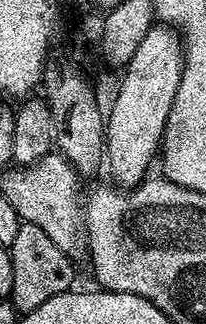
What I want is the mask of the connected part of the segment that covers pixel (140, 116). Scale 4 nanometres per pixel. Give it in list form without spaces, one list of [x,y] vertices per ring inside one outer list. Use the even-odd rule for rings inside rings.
[[[154,25],[146,37],[138,44],[134,57],[122,69],[124,75],[120,79],[120,88],[112,99],[112,112],[106,115],[106,167],[112,170],[112,175],[121,188],[131,189],[137,183],[143,183],[149,174],[148,166],[152,158],[157,158],[164,142],[164,128],[168,125],[170,109],[174,105],[174,97],[178,93],[178,85],[182,81],[184,68],[184,45],[180,42],[180,33],[175,27]]]

